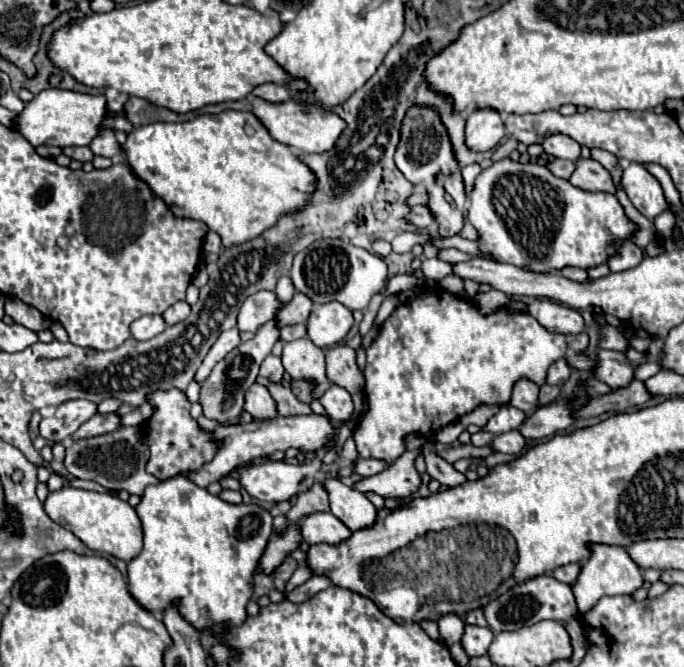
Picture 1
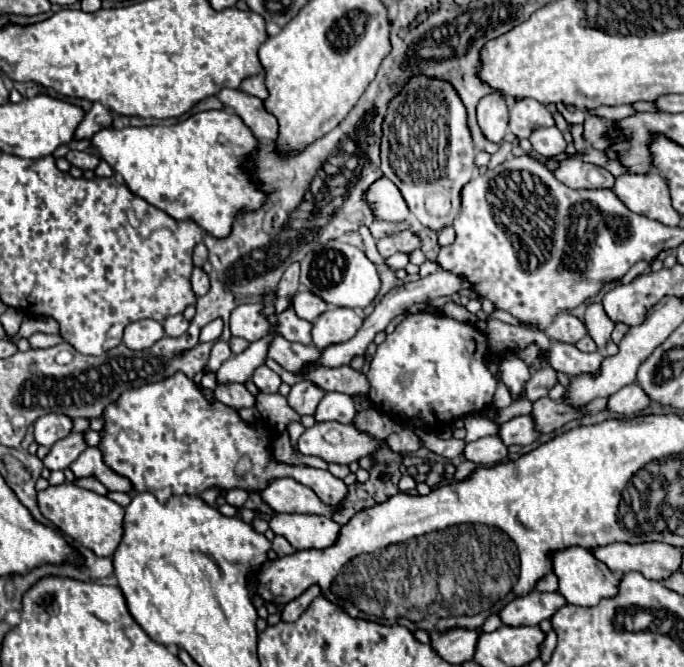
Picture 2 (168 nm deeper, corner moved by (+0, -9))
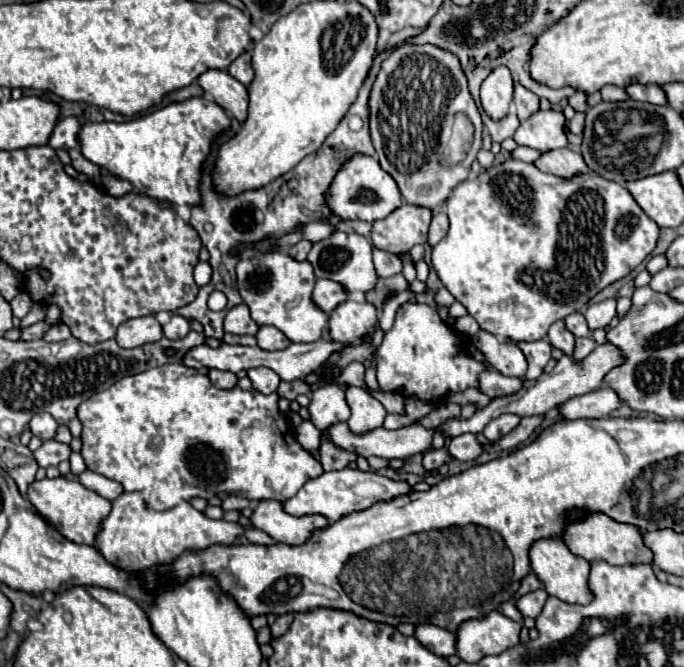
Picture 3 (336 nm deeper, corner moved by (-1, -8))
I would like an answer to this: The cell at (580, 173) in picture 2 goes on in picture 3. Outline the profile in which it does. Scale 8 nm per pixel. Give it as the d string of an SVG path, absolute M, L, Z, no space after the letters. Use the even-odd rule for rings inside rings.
M568 147L562 149L552 149L542 153L534 165L542 171L542 173L552 173L558 177L572 177L576 173L586 173L588 167L582 159L582 155L578 151L572 151Z

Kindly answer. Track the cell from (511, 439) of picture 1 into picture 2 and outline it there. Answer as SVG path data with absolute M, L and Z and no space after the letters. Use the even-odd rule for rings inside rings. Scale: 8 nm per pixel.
M487 436L487 438L481 438L481 440L469 442L465 446L465 452L463 452L463 456L467 460L481 464L481 466L499 464L507 458L507 454L509 454L509 448L497 436Z

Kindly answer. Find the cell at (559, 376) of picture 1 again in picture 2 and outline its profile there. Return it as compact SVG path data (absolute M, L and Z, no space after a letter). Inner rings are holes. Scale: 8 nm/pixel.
M543 366L537 370L531 380L525 384L525 398L527 400L539 400L549 394L549 390L557 384L557 372L551 366Z

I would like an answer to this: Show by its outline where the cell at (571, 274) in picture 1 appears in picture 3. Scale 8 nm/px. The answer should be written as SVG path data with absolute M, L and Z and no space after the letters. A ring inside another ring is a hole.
M606 299L606 301L594 303L584 313L584 317L588 321L588 327L592 331L598 329L598 327L610 325L610 321L614 319L614 315L616 315L616 299Z

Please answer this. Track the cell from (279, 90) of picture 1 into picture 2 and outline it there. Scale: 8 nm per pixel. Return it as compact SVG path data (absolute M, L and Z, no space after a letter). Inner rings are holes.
M263 74L243 80L241 90L247 92L247 94L251 94L251 96L257 96L257 98L261 98L261 100L265 100L265 98L269 96L269 90L265 88L265 76L263 76Z

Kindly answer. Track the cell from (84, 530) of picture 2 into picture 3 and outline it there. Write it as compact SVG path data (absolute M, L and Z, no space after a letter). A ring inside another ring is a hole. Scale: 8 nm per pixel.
M56 477L56 479L42 479L42 481L34 481L28 487L26 493L28 501L34 505L34 509L58 531L62 533L66 539L74 541L74 543L86 543L86 545L94 545L96 533L100 529L100 521L110 513L110 501L100 497L98 493L86 489L84 485L80 485L76 479L66 479L66 477Z

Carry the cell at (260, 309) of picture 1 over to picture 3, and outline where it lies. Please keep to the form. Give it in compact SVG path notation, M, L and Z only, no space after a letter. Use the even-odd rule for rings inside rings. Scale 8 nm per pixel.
M240 303L232 307L224 319L224 331L234 333L234 335L256 335L258 325L250 317L250 309Z

